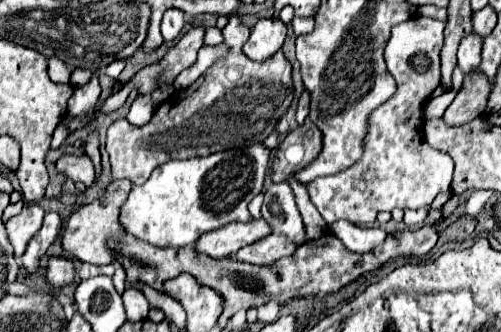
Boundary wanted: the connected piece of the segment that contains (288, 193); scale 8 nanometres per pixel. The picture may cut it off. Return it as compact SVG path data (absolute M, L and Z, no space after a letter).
M273 183L265 191L261 213L269 217L269 225L275 233L281 233L289 239L297 239L297 245L305 241L305 229L301 221L301 213L295 205L293 191L287 183Z

